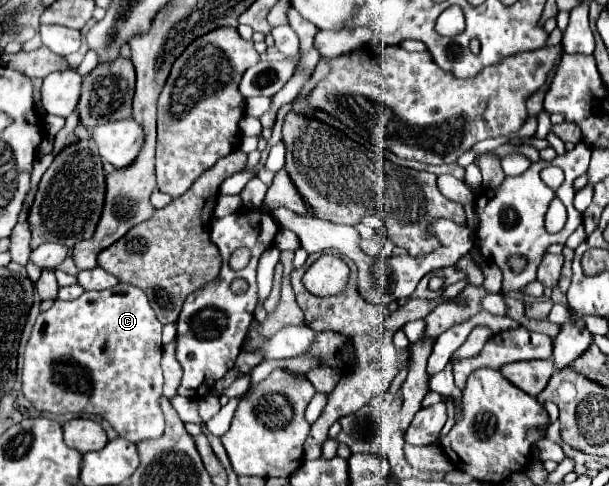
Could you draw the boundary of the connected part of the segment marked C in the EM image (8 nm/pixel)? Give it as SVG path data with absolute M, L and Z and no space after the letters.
M116 284L114 288L100 290L100 292L84 292L80 298L62 302L56 300L52 308L42 312L34 324L32 336L28 340L26 352L24 352L24 372L22 372L22 390L24 398L36 408L44 412L54 412L54 414L96 414L102 416L104 420L110 422L110 426L118 432L120 438L128 438L128 442L140 442L146 438L158 438L164 432L164 416L158 406L158 398L162 396L162 368L160 368L160 356L162 356L162 324L158 322L146 294L134 286L128 284Z

